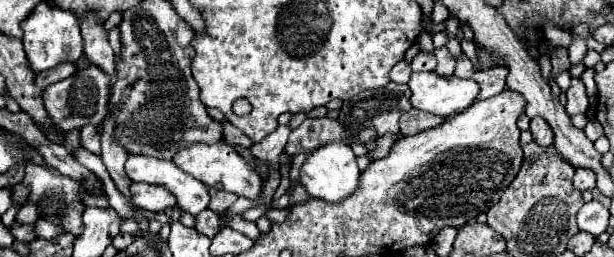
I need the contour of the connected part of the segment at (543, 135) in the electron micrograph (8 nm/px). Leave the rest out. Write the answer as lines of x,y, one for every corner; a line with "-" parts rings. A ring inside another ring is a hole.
533,117
531,119
531,127
529,127
531,135
535,137
535,143
541,147
549,147
553,143
553,131
549,127
549,123
543,117

